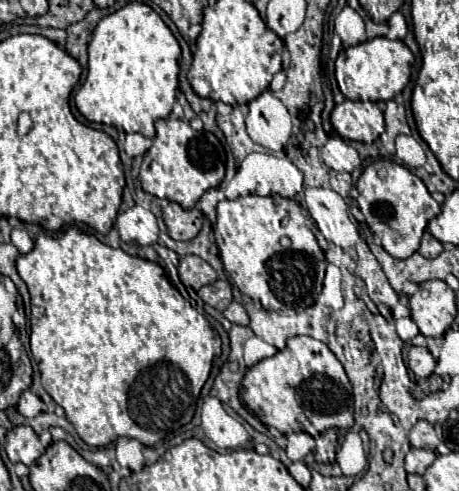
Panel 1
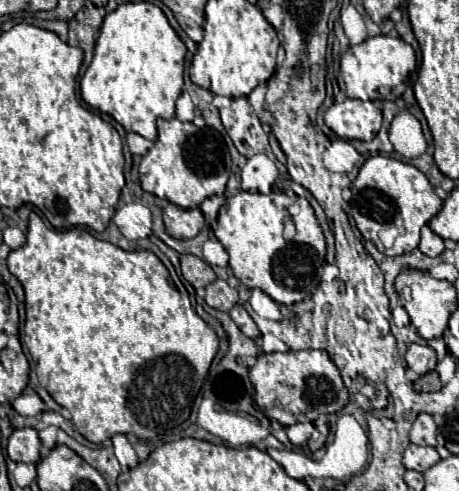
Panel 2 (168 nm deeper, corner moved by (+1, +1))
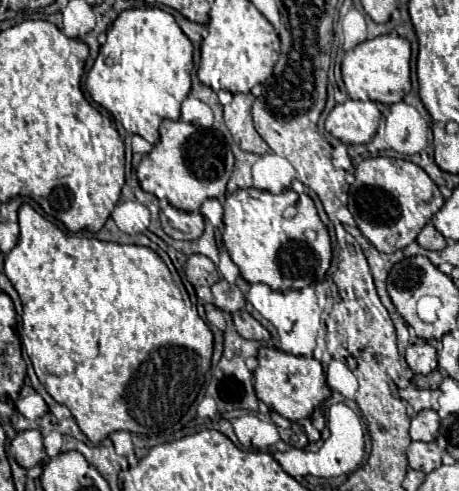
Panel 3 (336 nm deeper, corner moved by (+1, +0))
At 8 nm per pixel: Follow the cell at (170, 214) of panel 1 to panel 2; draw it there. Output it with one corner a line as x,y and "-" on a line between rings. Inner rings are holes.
168,203
162,211
164,211
166,231
174,239
192,239
204,227
204,215
198,207
182,209
182,207
176,207
176,205

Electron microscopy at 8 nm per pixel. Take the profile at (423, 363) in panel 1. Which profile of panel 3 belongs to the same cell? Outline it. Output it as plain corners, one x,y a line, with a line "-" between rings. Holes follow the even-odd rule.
410,344
406,348
406,362
416,374
430,374
438,366
436,348
430,344

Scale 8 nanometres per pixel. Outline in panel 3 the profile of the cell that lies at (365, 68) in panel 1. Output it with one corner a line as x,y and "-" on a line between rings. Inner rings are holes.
376,36
348,50
342,60
342,78
352,100
374,100
382,104
400,102
410,90
410,42
400,36

